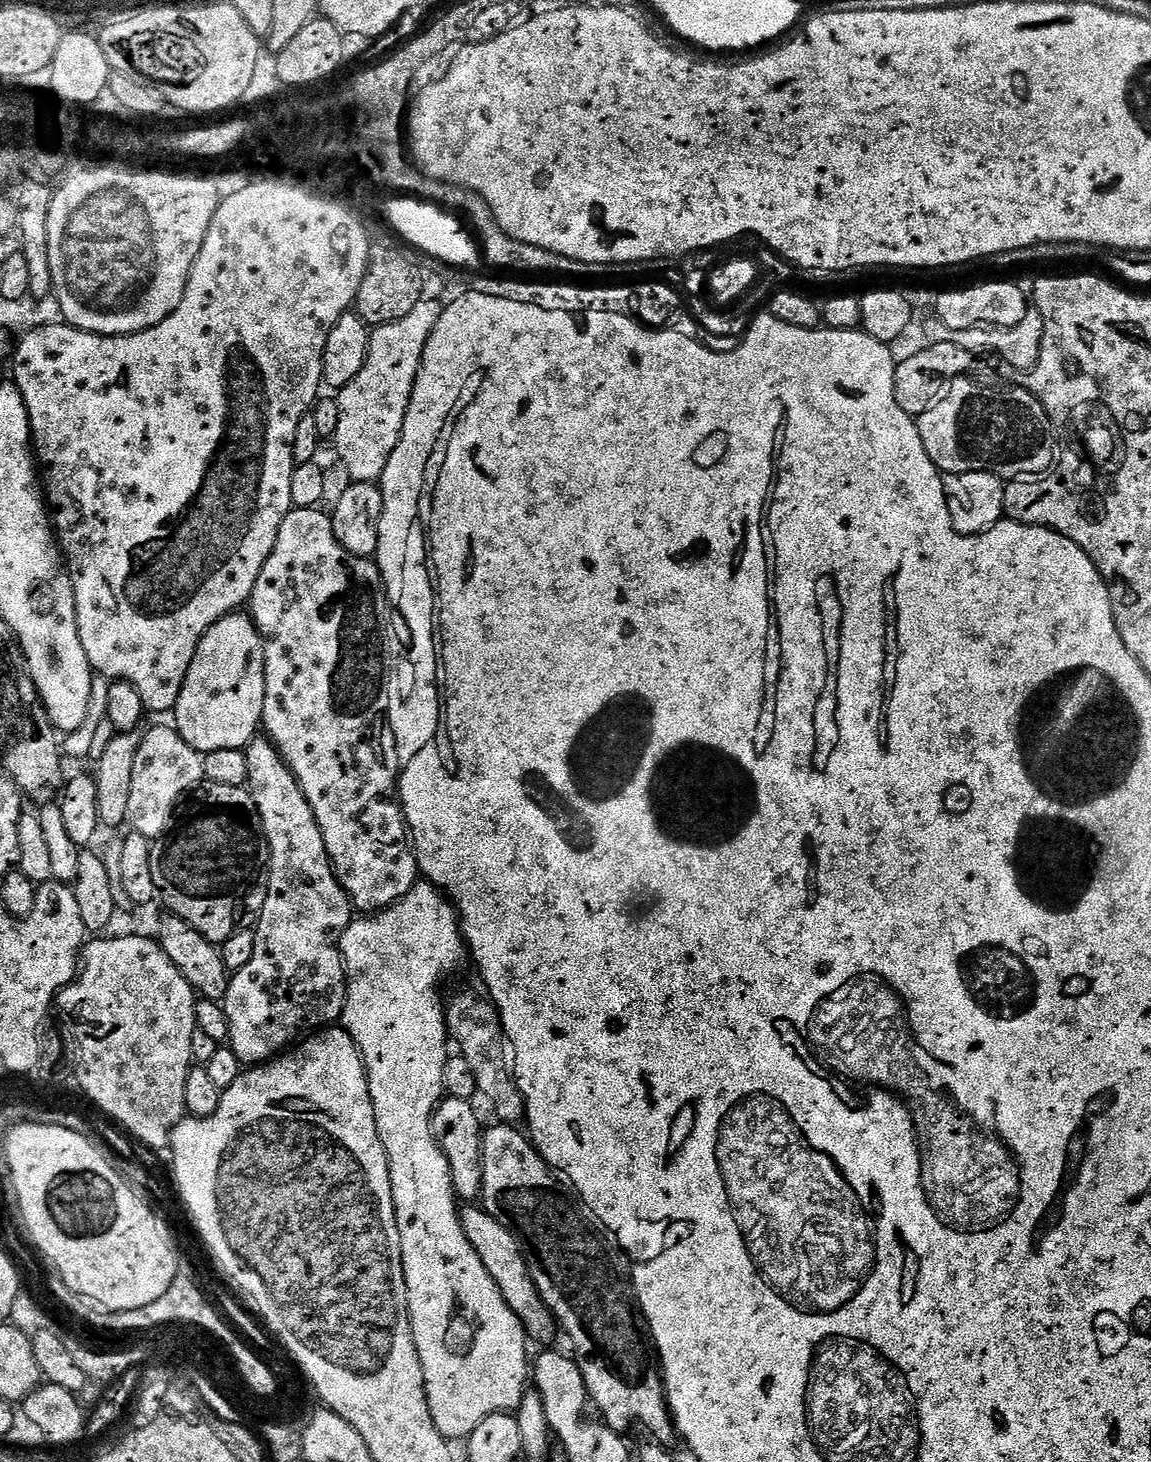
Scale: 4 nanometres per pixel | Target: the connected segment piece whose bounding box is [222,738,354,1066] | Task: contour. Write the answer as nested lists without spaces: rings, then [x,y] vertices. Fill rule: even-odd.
[[[256,738],[248,745],[246,751],[248,754],[248,783],[246,787],[254,798],[256,809],[260,815],[260,824],[264,828],[264,839],[268,842],[268,863],[266,865],[268,893],[265,894],[264,905],[260,908],[260,921],[254,924],[256,933],[254,958],[250,958],[250,962],[246,962],[246,966],[242,966],[240,972],[231,973],[228,981],[228,993],[225,994],[222,1003],[226,1018],[230,1022],[230,1034],[228,1035],[227,1043],[234,1050],[234,1054],[238,1054],[241,1065],[259,1066],[279,1057],[285,1049],[295,1045],[305,1034],[312,1034],[317,1030],[323,1030],[335,1025],[343,1017],[344,1007],[348,1001],[348,976],[344,972],[344,956],[340,952],[340,939],[345,930],[352,925],[354,909],[352,907],[352,899],[346,894],[346,890],[340,884],[340,879],[336,876],[336,870],[333,868],[332,860],[328,856],[326,842],[322,840],[322,830],[316,821],[314,810],[310,808],[310,802],[306,800],[306,794],[300,789],[300,784],[294,778],[294,774],[288,769],[288,763],[280,757],[280,752],[276,749],[276,745],[267,738]]]

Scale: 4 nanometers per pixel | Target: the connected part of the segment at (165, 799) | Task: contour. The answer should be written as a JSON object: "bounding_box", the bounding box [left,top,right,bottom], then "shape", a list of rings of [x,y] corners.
{"bounding_box":[127,727,204,842],"shape":[[[175,727],[152,728],[148,733],[145,731],[134,758],[134,782],[130,782],[127,823],[131,831],[153,842],[161,839],[171,829],[182,801],[193,788],[203,783],[204,757],[182,739]]]}

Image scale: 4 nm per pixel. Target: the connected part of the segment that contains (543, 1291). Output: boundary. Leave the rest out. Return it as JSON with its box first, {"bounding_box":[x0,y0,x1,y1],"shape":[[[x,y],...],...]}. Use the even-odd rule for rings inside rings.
{"bounding_box":[480,1122,678,1445],"shape":[[[499,1122],[493,1125],[493,1128],[485,1127],[482,1132],[484,1153],[480,1200],[483,1210],[508,1228],[526,1253],[529,1273],[536,1284],[537,1293],[555,1316],[563,1335],[565,1332],[572,1339],[571,1351],[580,1367],[591,1403],[594,1408],[596,1404],[597,1410],[604,1415],[601,1416],[603,1423],[613,1432],[621,1434],[628,1434],[637,1424],[652,1435],[649,1437],[655,1443],[670,1445],[672,1439],[677,1439],[678,1433],[672,1414],[668,1411],[668,1397],[664,1391],[660,1357],[656,1354],[656,1345],[646,1335],[638,1319],[638,1312],[625,1277],[623,1280],[616,1273],[616,1264],[608,1253],[608,1244],[600,1237],[601,1229],[591,1212],[569,1191],[565,1181],[540,1157],[531,1139],[523,1131],[519,1132],[519,1127]]]}

